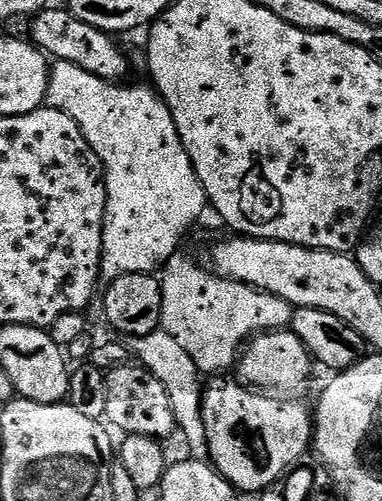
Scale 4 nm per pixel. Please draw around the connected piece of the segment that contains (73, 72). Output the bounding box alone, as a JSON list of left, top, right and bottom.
[46,62,209,281]

